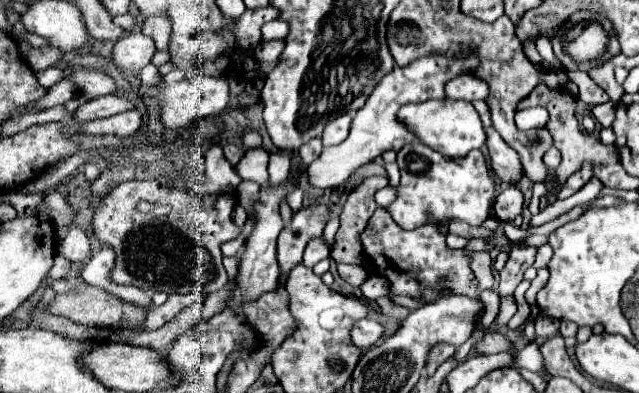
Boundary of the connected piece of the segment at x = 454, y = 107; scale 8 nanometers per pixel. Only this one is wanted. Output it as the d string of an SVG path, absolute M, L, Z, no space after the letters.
M432 99L424 103L408 103L398 111L398 121L414 133L420 143L426 143L442 155L466 155L472 149L480 149L486 143L486 133L482 121L472 107L472 103L452 101L452 99Z

